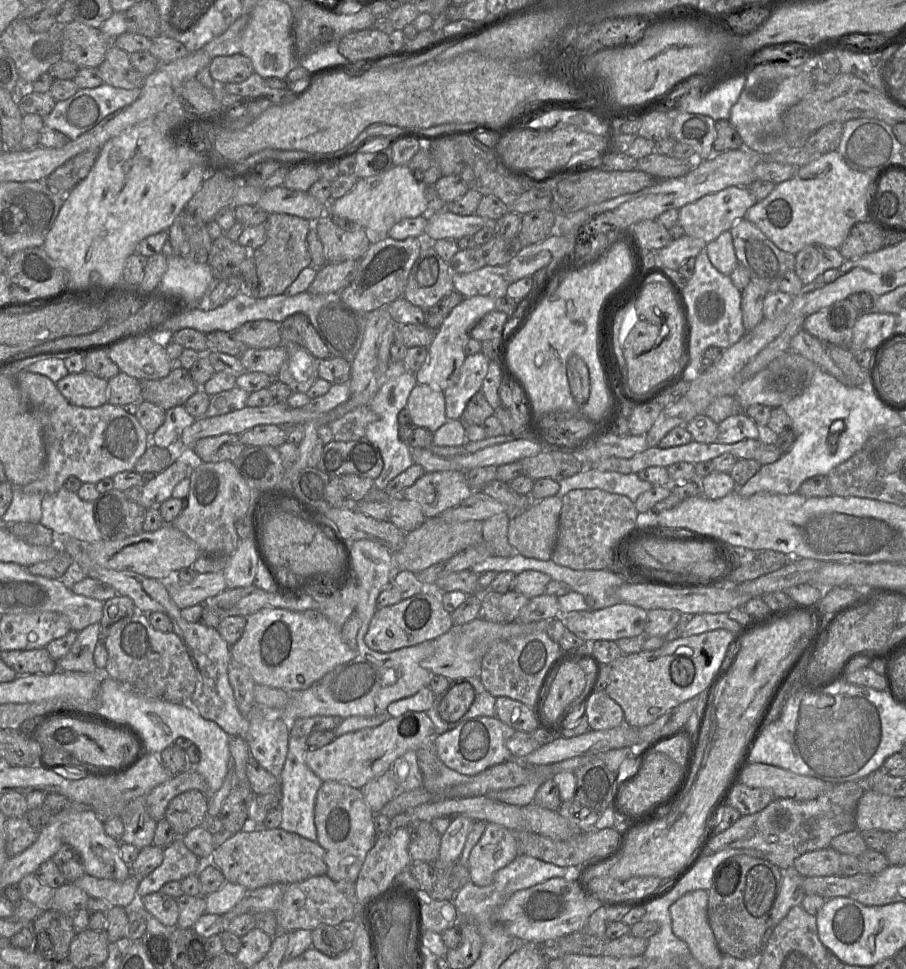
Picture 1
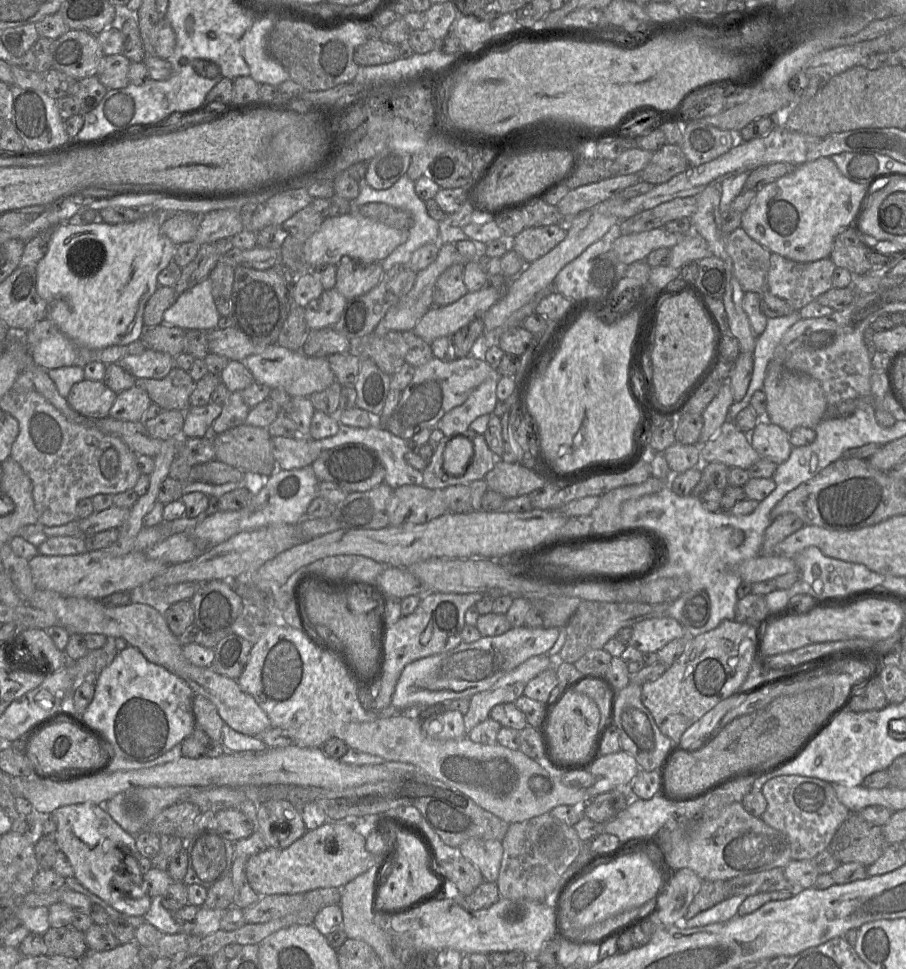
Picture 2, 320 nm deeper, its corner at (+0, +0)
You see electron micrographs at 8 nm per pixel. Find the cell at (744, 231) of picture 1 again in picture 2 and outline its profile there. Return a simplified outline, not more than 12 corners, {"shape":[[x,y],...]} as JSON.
{"shape":[[772,253],[767,290],[800,310],[833,287],[830,257]]}

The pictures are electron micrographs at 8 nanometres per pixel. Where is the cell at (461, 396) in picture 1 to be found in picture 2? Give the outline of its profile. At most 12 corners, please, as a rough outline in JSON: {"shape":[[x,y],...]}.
{"shape":[[488,378],[437,423],[445,436],[492,414],[498,378]]}

